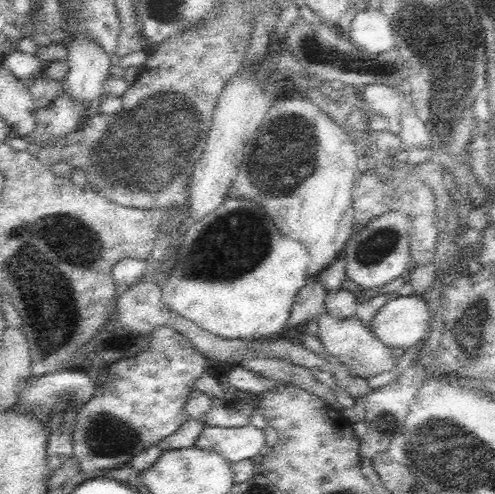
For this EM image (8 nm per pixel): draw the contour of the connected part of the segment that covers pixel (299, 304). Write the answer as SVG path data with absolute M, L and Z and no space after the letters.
M309 277L294 298L285 327L286 332L290 332L292 328L298 328L304 323L317 321L322 314L327 313L325 310L326 294L326 288L320 282L315 282L313 278Z

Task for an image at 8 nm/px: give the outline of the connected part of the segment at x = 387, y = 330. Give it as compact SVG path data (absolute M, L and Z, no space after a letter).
M389 298L368 324L379 341L390 348L407 349L419 345L431 327L431 306L422 298Z

